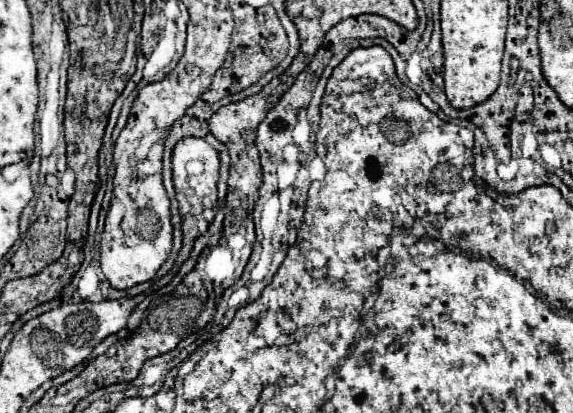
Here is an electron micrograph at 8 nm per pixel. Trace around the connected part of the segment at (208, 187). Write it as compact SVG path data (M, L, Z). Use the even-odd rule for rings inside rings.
M197 137L181 139L173 149L173 185L179 201L179 213L183 221L183 247L181 247L181 265L193 249L193 241L203 235L215 217L217 211L217 179L219 179L219 155L217 151Z

